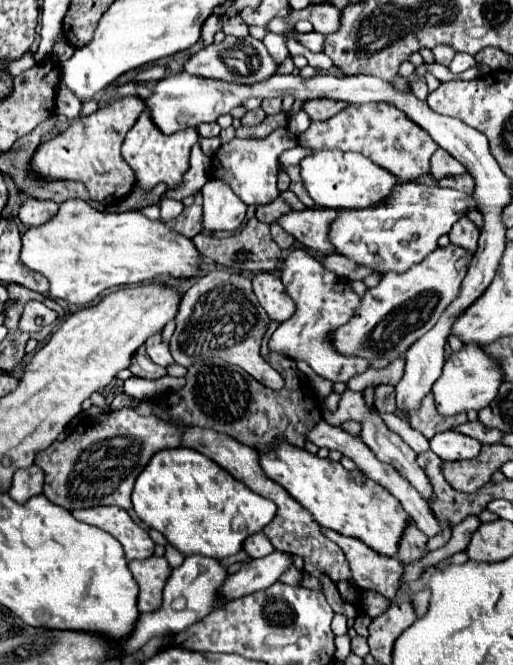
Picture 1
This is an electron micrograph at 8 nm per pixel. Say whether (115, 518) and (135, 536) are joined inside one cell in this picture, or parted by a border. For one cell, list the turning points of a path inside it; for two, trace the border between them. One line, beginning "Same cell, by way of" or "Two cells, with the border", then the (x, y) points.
Same cell, by way of (128, 524)

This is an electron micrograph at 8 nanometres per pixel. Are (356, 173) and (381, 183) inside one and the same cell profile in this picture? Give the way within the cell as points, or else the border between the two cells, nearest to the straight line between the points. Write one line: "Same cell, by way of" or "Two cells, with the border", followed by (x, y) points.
Same cell, by way of (369, 173)

